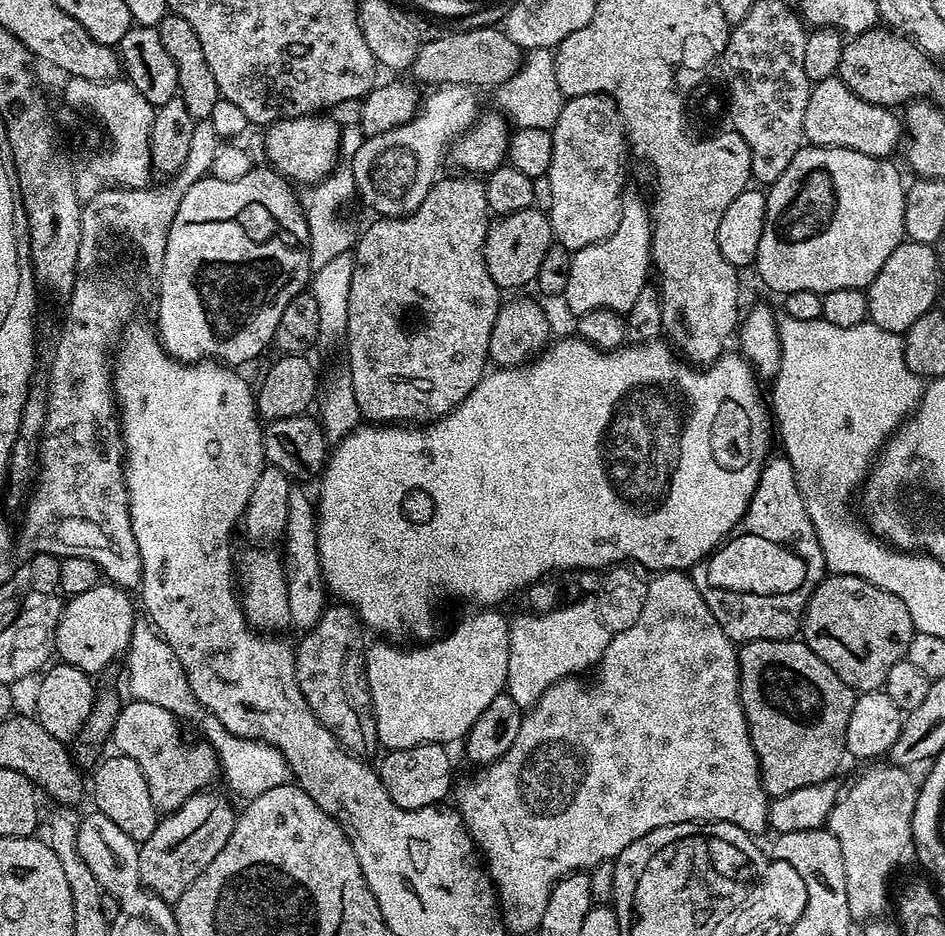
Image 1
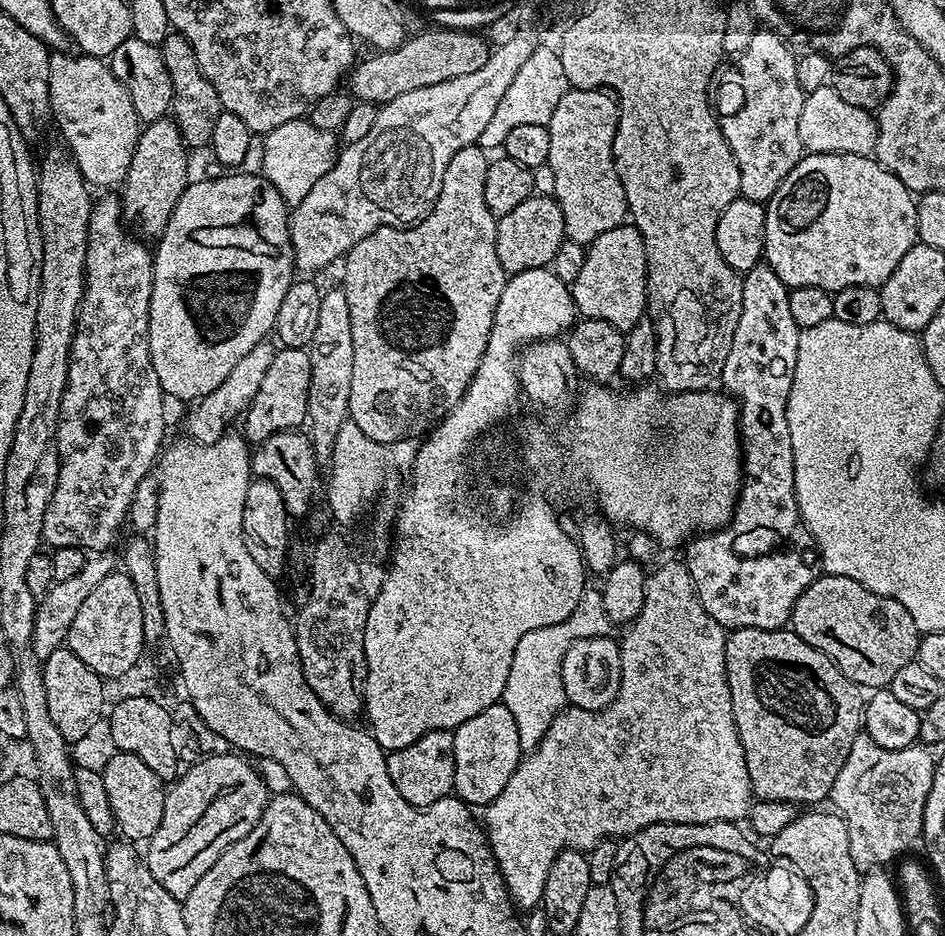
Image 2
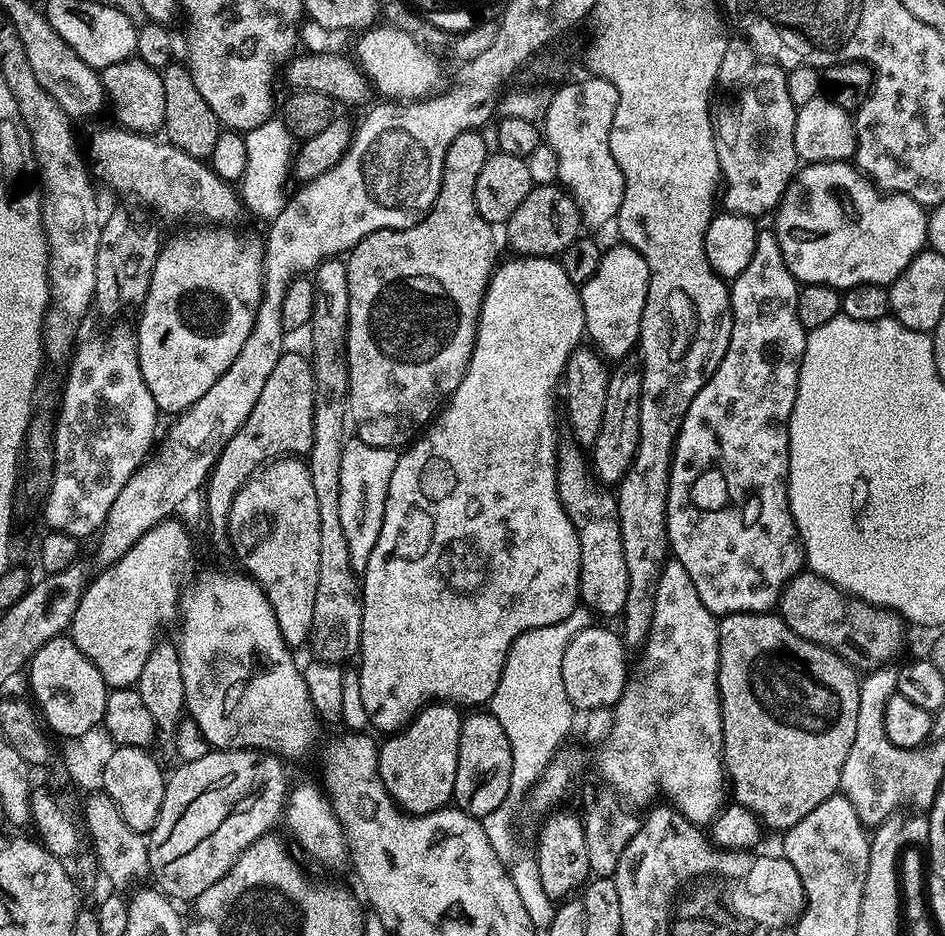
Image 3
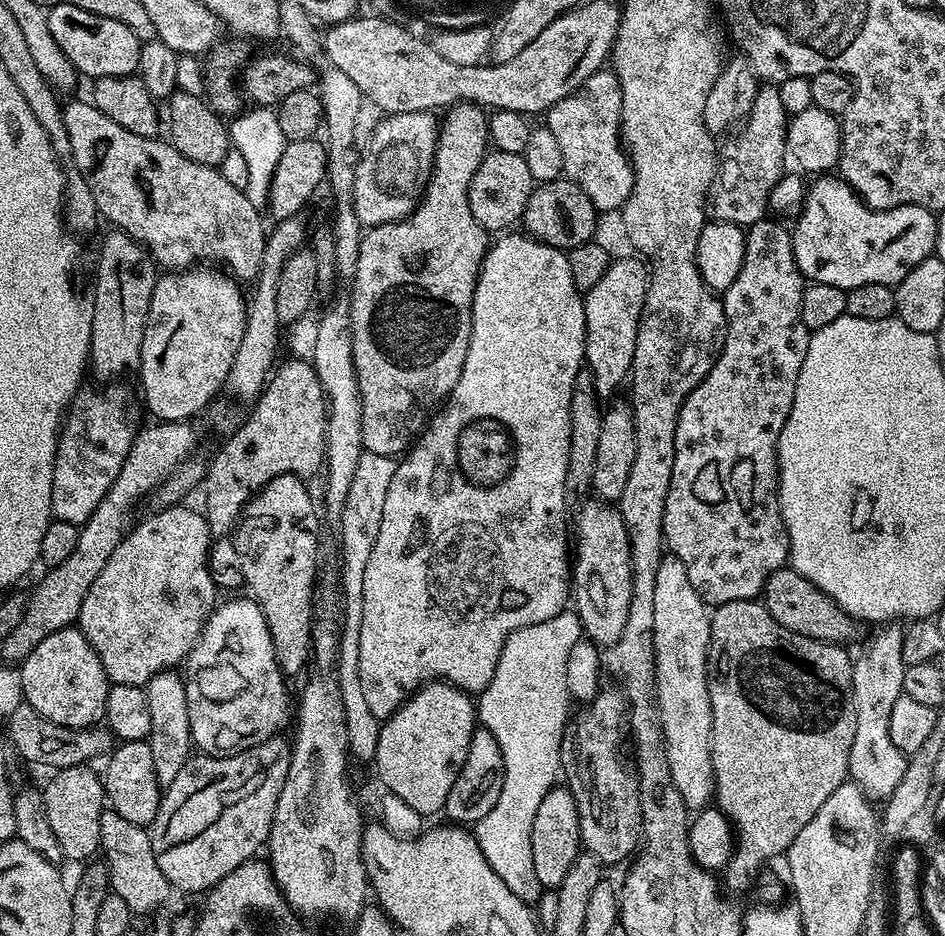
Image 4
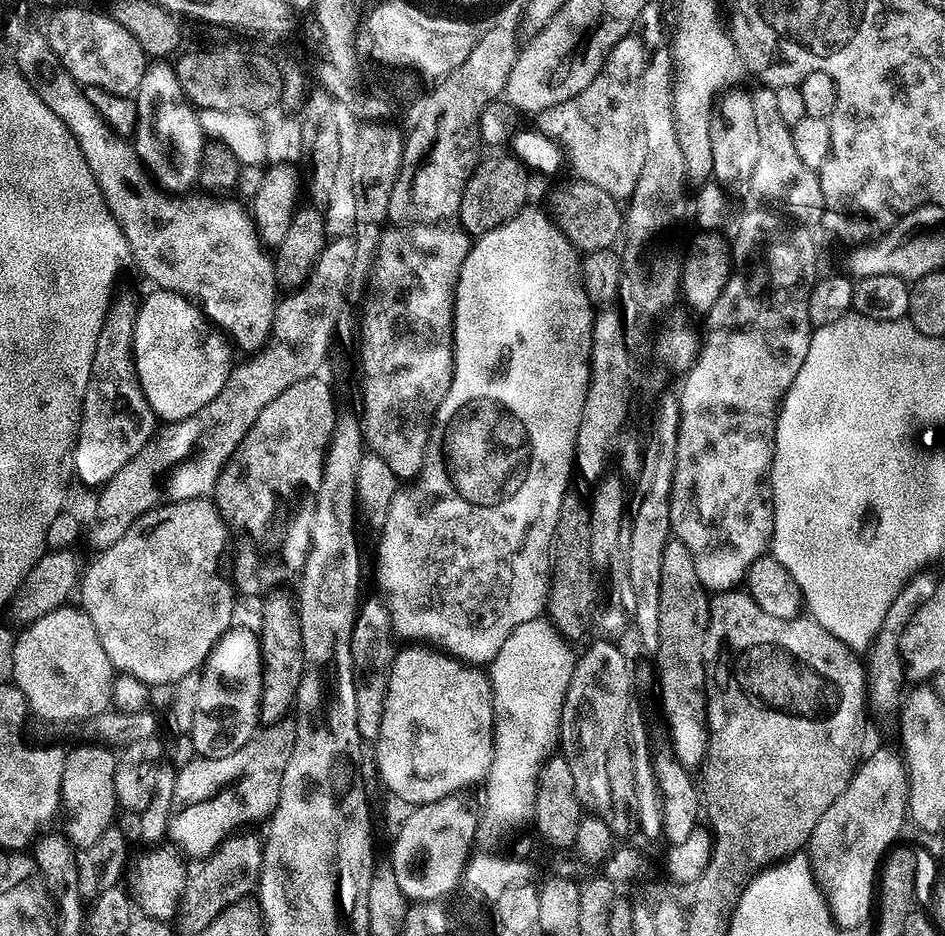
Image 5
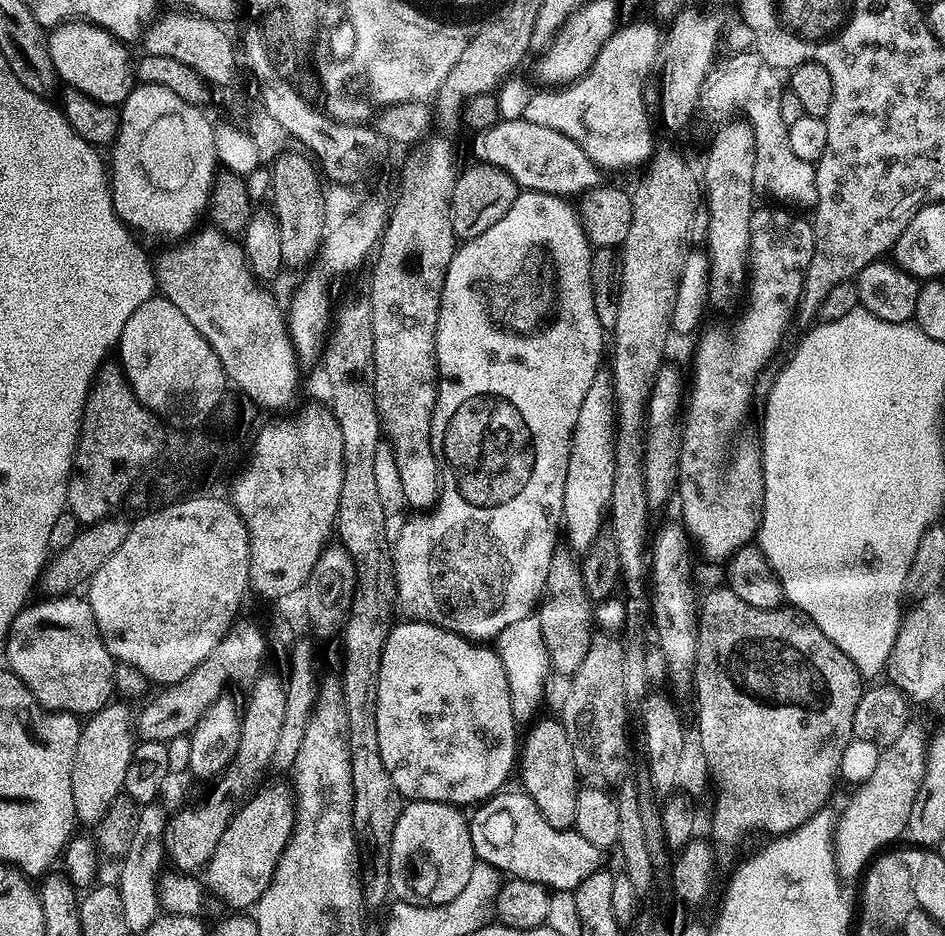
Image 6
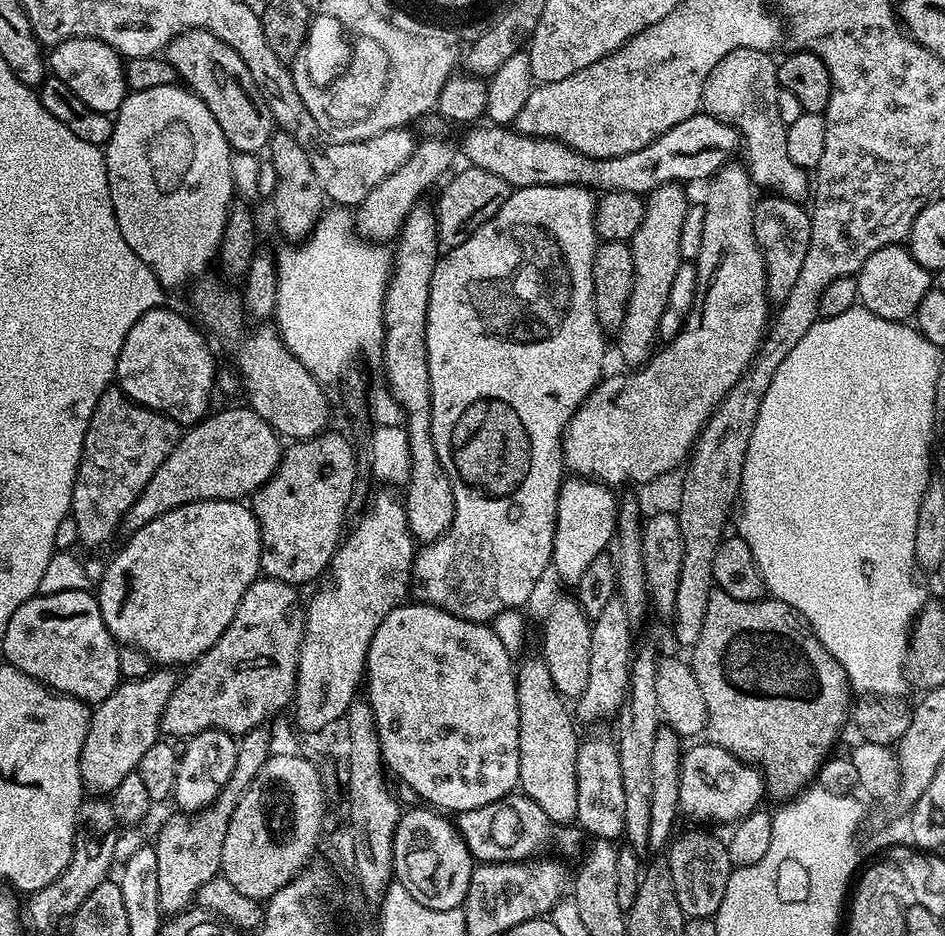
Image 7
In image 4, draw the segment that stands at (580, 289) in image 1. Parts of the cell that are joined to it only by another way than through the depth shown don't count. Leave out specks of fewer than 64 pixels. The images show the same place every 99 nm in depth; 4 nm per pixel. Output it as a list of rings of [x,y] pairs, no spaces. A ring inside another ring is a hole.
[[[635,255],[632,256],[626,257],[625,260],[613,259],[606,274],[602,274],[602,279],[588,292],[583,293],[586,318],[584,359],[587,371],[592,374],[592,387],[600,398],[615,397],[616,387],[623,380],[625,383],[632,371],[640,315],[644,309],[650,279],[645,261]]]

